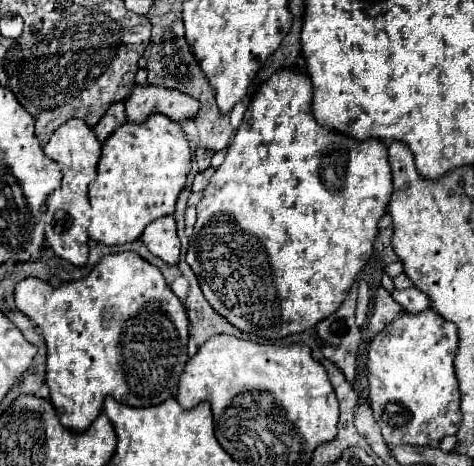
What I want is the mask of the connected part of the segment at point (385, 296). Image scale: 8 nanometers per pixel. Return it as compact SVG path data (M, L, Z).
M383 287L377 289L377 297L375 297L375 309L373 315L369 319L369 331L373 335L377 335L379 331L383 331L383 327L387 327L399 313L403 313L403 307L391 297L391 293L387 293Z

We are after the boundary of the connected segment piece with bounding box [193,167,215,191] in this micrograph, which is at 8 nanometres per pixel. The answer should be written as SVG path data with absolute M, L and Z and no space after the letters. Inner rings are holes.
M209 167L209 169L201 171L201 173L197 173L195 181L193 181L193 191L203 191L207 187L207 183L209 183L213 173L215 173L215 167Z

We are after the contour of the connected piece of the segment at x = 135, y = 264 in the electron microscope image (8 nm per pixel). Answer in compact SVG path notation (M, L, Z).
M115 253L115 255L105 255L97 267L91 271L89 277L81 279L81 281L71 281L71 283L63 283L61 287L51 287L49 283L43 283L39 279L23 279L17 289L15 289L15 303L17 309L23 311L41 331L47 343L47 385L51 389L51 403L59 415L59 421L63 427L69 427L73 431L87 431L89 423L93 423L93 419L97 419L97 415L103 409L103 401L105 397L113 397L115 401L121 401L129 407L153 407L163 403L169 397L177 395L177 383L181 377L181 371L185 369L187 363L187 315L183 315L183 303L173 295L173 291L167 287L161 271L157 271L157 267L153 267L151 263L147 263L145 259L141 259L137 253Z

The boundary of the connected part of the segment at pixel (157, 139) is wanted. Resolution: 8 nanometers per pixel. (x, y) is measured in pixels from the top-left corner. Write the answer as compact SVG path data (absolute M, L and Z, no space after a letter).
M151 115L145 123L121 125L105 143L97 165L97 179L89 183L89 239L103 245L131 243L143 235L143 229L159 217L173 215L179 193L185 187L191 171L191 149L185 141L179 123L173 123L165 115Z

